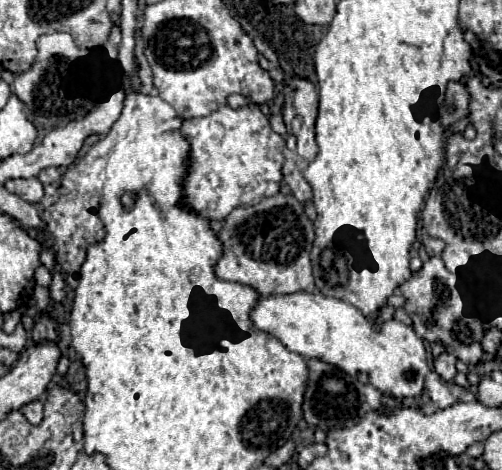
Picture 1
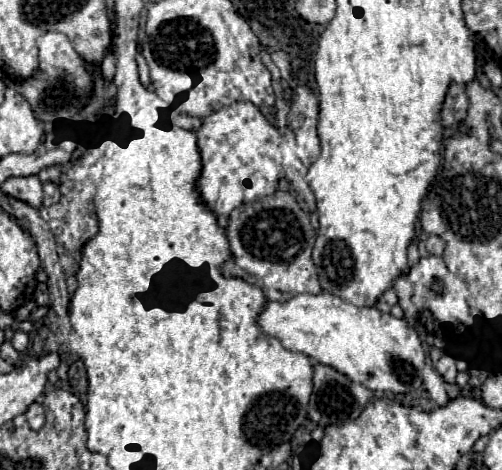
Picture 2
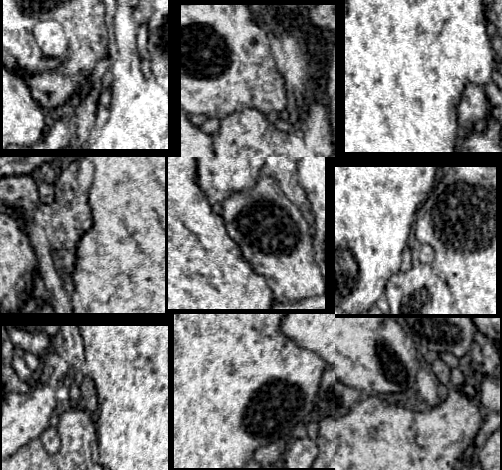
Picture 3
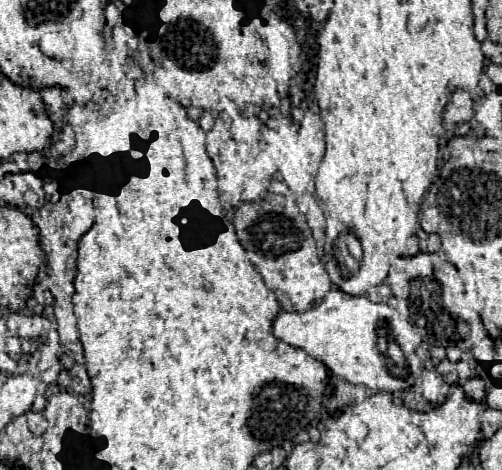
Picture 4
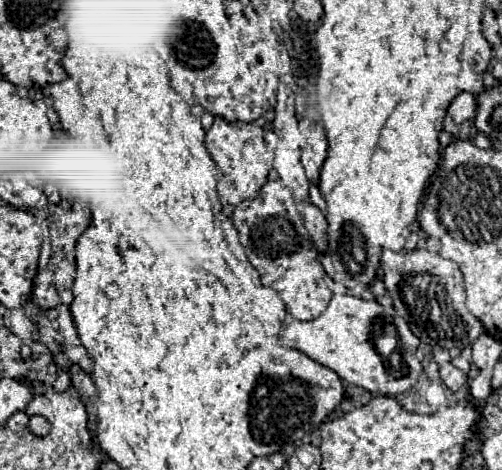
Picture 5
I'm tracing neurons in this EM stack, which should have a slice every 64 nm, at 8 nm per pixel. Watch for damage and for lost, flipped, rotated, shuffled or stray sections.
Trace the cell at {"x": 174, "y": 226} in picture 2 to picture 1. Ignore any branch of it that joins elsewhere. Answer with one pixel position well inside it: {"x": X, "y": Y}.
{"x": 184, "y": 397}

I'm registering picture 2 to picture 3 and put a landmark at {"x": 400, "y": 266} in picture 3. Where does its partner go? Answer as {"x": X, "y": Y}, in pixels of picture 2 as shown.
{"x": 406, "y": 255}

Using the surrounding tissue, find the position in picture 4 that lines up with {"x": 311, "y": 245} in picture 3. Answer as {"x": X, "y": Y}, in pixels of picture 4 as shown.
{"x": 314, "y": 249}

